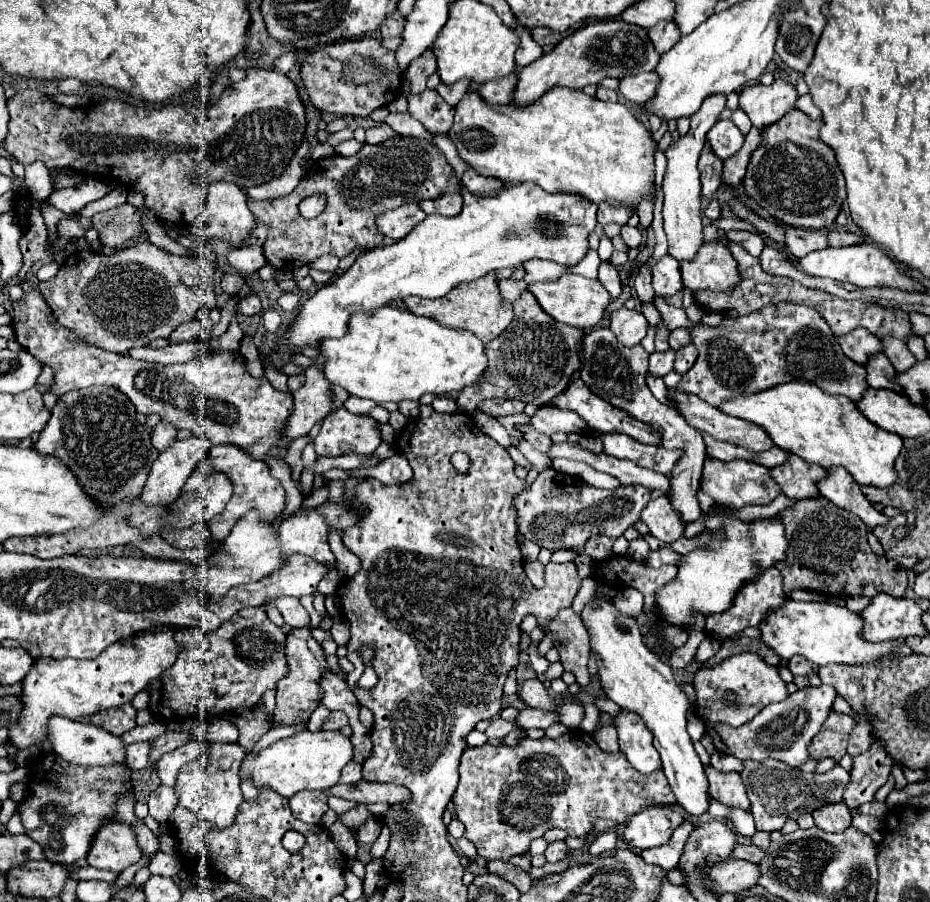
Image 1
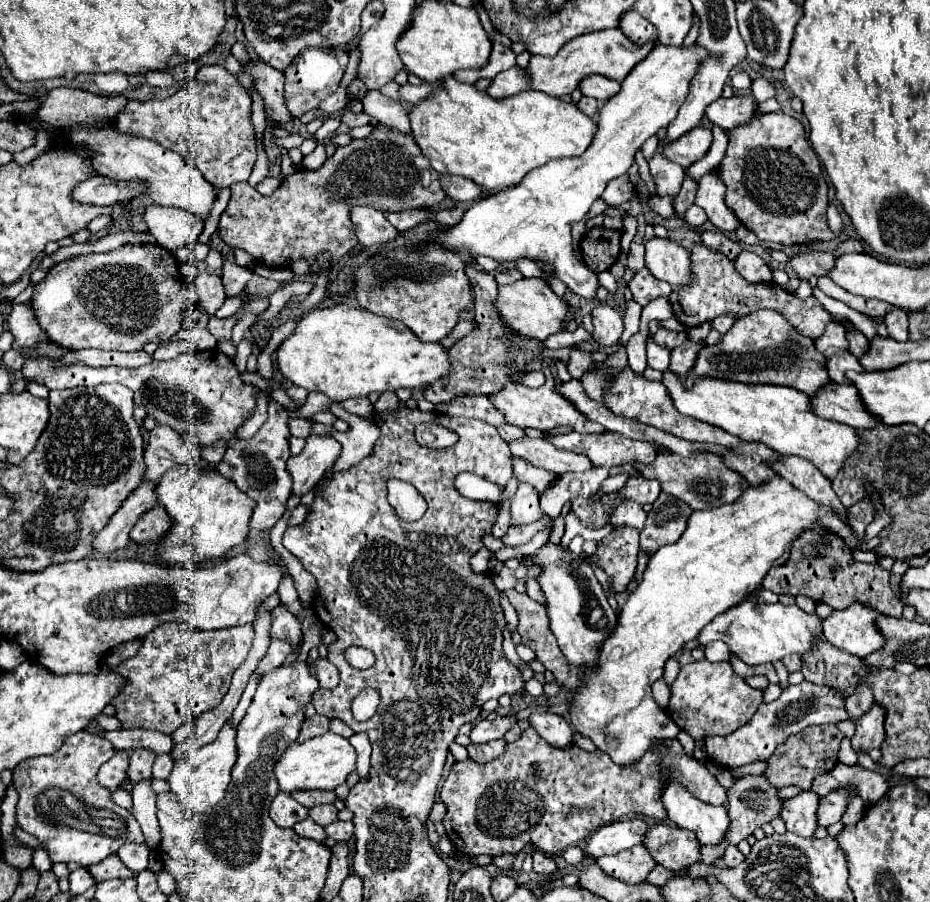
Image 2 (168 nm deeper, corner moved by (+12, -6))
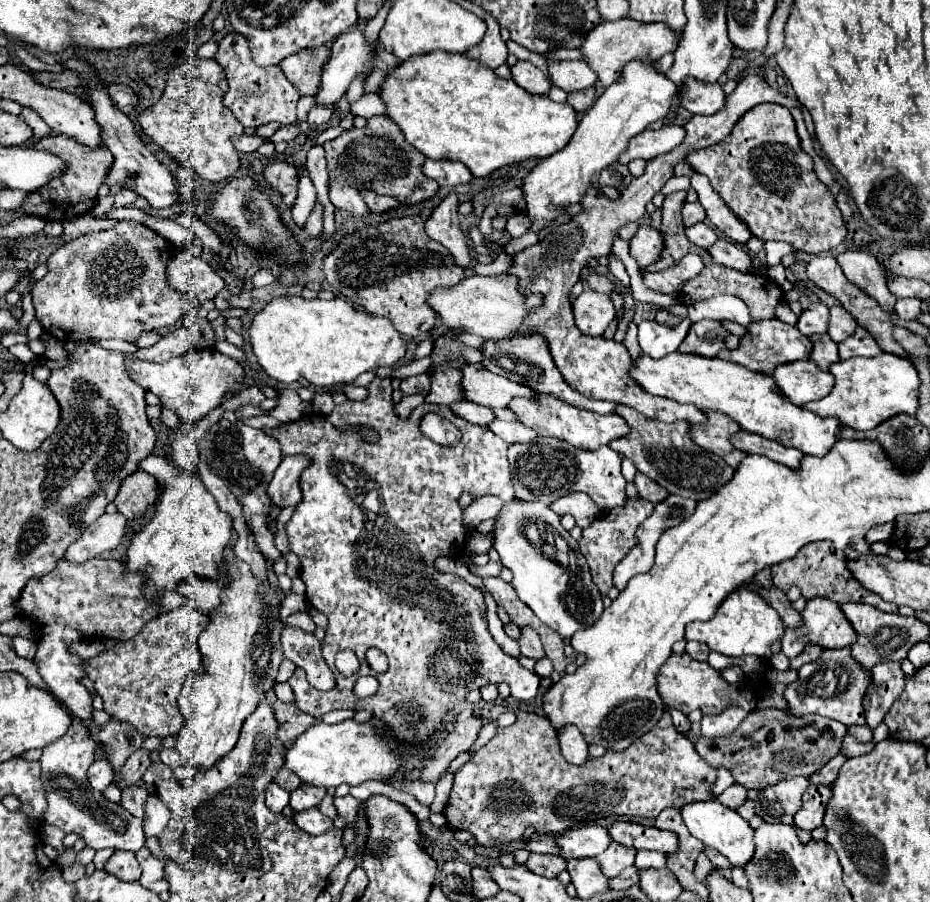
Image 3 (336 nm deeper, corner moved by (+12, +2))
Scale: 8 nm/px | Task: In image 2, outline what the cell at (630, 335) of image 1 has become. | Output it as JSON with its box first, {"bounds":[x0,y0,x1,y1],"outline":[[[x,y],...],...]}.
{"bounds":[591,305,623,345],"outline":[[[597,305],[591,309],[591,317],[593,317],[593,339],[599,345],[613,345],[621,339],[623,319],[615,307]]]}

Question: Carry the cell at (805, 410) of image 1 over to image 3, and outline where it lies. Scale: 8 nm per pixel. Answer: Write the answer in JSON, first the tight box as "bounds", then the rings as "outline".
{"bounds":[631,351,837,457],"outline":[[[679,351],[663,359],[641,355],[635,361],[635,371],[631,375],[651,395],[667,397],[683,405],[695,405],[697,409],[719,411],[737,421],[745,431],[779,441],[785,447],[795,447],[803,455],[825,457],[837,441],[837,417],[821,417],[805,407],[797,407],[777,389],[771,375],[749,371],[727,359],[683,355]]]}

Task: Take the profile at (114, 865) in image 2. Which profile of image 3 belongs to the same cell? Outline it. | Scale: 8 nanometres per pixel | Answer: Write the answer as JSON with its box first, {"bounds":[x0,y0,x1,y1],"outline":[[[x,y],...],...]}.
{"bounds":[105,851,141,881],"outline":[[[115,851],[105,863],[105,871],[117,875],[123,881],[137,881],[141,877],[141,869],[137,865],[135,853],[129,851]]]}

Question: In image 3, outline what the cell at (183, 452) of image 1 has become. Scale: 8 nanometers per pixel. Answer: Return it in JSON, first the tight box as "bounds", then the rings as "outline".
{"bounds":[65,513,125,561],"outline":[[[105,513],[93,525],[85,529],[85,533],[67,549],[65,559],[69,561],[87,561],[91,557],[99,557],[103,551],[115,549],[125,537],[125,517],[121,513]]]}

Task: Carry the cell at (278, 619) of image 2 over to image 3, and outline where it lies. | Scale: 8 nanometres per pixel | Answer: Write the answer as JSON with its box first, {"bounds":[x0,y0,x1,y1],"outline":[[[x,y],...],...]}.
{"bounds":[281,625,335,691],"outline":[[[285,625],[281,633],[281,647],[287,659],[291,659],[297,667],[305,669],[305,673],[309,675],[307,679],[315,689],[321,689],[321,691],[333,689],[335,675],[325,663],[321,655],[321,643],[315,639],[315,635],[303,633],[301,629]]]}

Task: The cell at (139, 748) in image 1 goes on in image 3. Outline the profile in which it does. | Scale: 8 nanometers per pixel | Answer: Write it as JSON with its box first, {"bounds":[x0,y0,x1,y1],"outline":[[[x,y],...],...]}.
{"bounds":[87,759,113,791],"outline":[[[95,759],[95,763],[87,771],[87,779],[89,785],[93,785],[93,789],[103,791],[113,781],[113,767],[107,759]]]}

